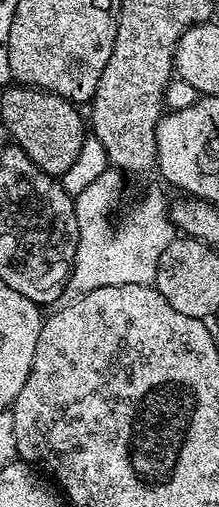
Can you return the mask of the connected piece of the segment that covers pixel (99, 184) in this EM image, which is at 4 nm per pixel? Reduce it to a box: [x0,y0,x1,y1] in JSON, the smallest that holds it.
[59,169,177,307]

